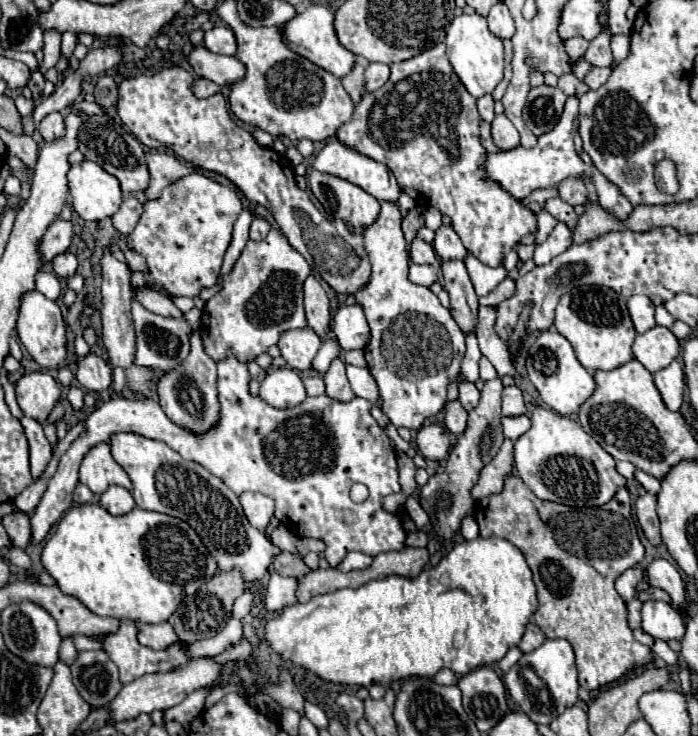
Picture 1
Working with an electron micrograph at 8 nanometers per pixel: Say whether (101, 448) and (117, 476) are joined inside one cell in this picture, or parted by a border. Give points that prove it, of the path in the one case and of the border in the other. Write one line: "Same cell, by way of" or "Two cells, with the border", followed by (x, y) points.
Same cell, by way of (110, 462)

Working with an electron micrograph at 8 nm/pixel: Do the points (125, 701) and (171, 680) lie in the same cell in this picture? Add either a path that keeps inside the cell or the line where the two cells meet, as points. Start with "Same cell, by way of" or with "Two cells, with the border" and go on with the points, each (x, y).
Same cell, by way of (167, 685)

